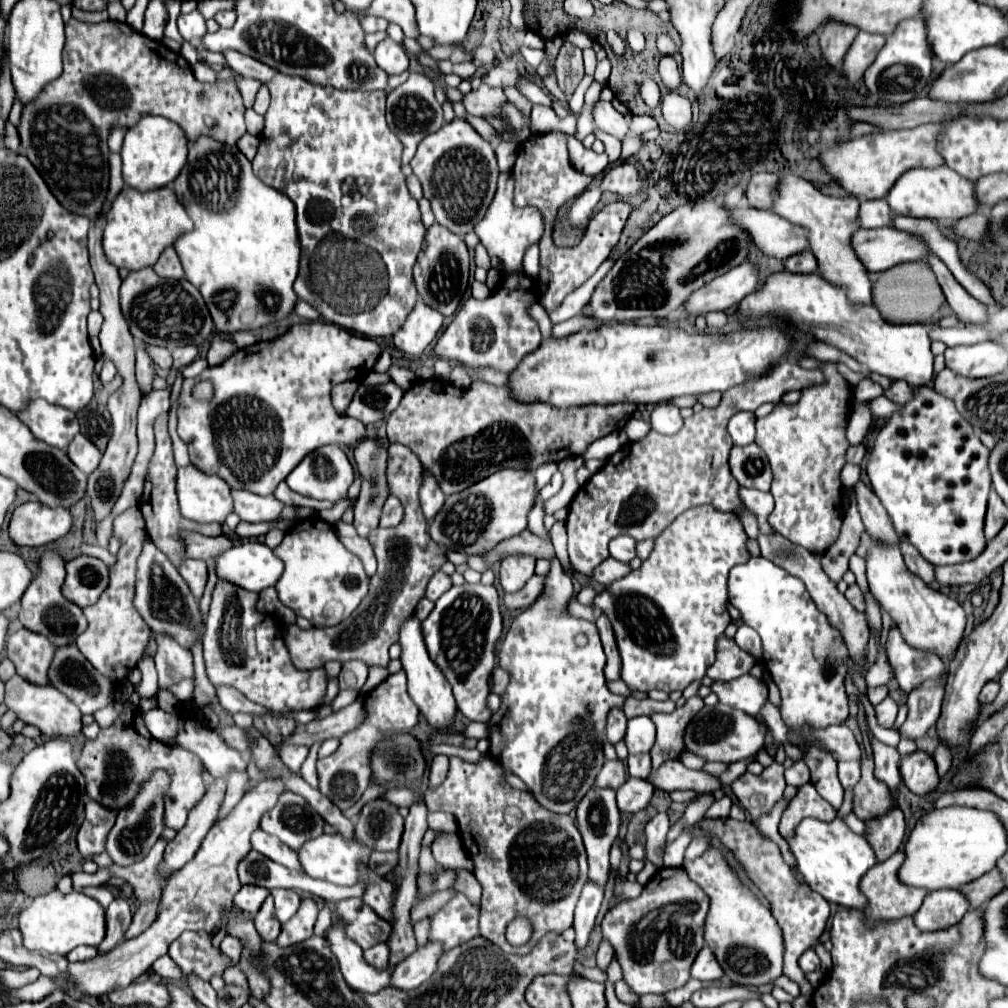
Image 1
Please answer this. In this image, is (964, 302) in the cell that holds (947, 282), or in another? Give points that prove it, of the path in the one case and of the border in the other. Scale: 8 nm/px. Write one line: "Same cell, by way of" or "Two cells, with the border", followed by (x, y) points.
Same cell, by way of (954, 292)

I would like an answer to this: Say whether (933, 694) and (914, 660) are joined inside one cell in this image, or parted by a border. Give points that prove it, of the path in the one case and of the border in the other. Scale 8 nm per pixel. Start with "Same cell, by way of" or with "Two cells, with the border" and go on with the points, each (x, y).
Two cells, with the border (908, 696), (913, 690), (915, 690), (915, 688), (919, 688), (919, 686), (923, 685), (925, 682), (945, 681)

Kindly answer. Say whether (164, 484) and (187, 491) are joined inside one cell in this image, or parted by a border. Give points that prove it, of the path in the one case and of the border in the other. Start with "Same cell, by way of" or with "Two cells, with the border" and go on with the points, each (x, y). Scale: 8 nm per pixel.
Two cells, with the border (178, 467), (176, 493), (181, 514), (189, 520), (194, 520), (198, 523), (216, 522), (224, 526)

